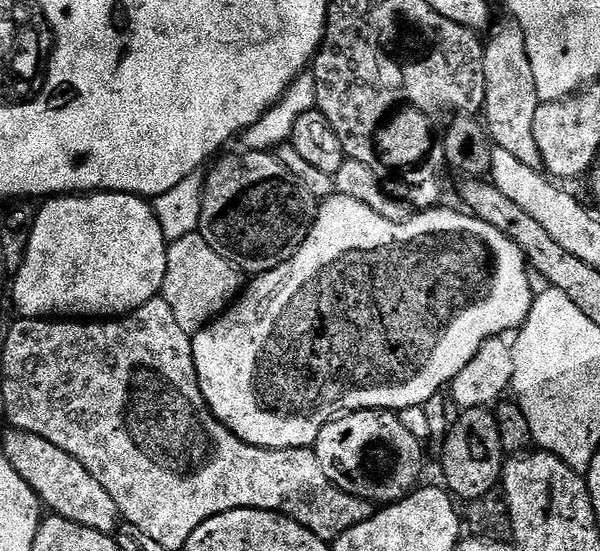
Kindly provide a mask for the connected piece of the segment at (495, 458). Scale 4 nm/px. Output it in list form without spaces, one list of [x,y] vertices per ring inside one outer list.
[[[488,408],[461,411],[458,422],[448,429],[448,437],[444,439],[442,451],[445,480],[443,483],[457,501],[471,502],[482,498],[501,483],[506,453],[502,446],[502,437],[498,434],[495,411]]]

